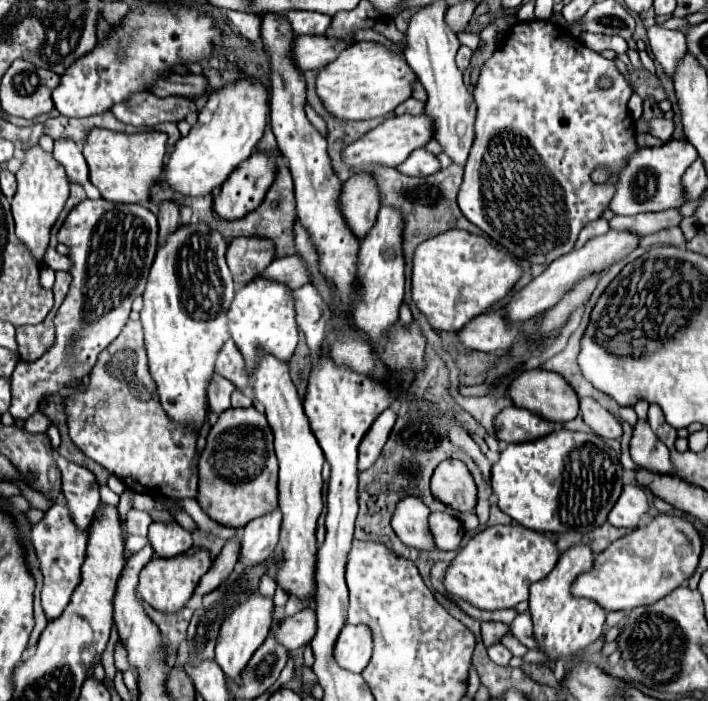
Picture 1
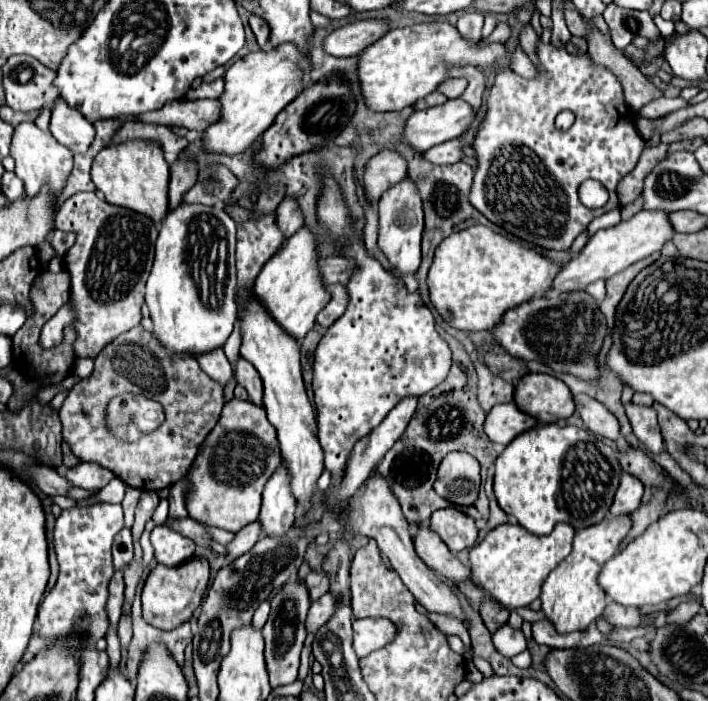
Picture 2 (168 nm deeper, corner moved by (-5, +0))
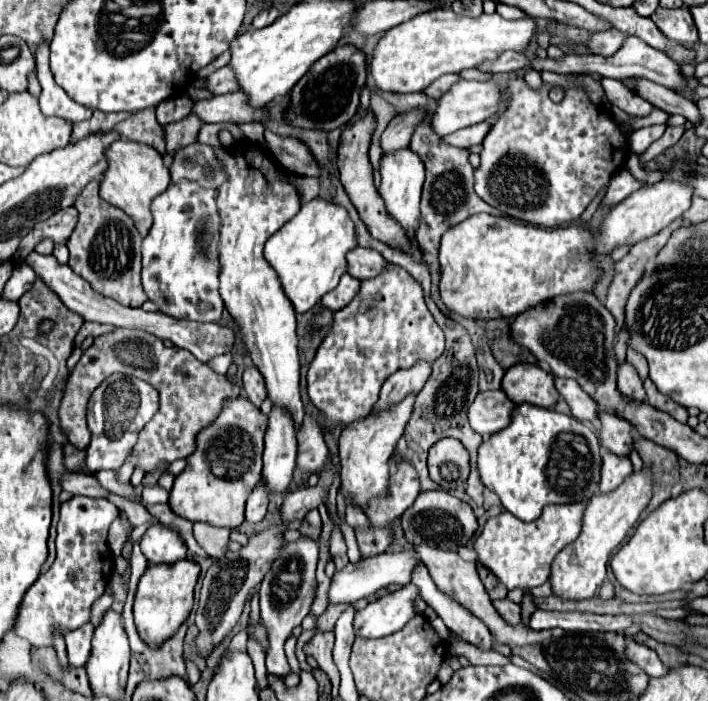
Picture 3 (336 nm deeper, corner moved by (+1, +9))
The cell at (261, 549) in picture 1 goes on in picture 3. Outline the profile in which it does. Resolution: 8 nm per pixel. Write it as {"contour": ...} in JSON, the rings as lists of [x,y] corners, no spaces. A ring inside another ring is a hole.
{"contour":[[[278,405],[268,413],[264,437],[264,469],[262,481],[270,491],[284,493],[292,481],[296,467],[296,425],[292,417]]]}

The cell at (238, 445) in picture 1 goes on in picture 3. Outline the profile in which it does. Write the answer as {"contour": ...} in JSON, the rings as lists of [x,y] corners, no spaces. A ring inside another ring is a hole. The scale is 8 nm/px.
{"contour":[[[246,397],[224,405],[218,419],[196,437],[196,451],[188,457],[186,469],[174,479],[170,489],[170,509],[190,523],[236,529],[244,521],[244,505],[262,477],[266,415]]]}

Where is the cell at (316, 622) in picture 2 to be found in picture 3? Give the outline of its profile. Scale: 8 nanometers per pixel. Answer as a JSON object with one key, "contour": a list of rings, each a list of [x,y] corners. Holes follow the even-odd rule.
{"contour":[[[406,547],[404,551],[398,551],[398,553],[382,553],[382,555],[374,555],[368,559],[360,559],[356,565],[348,563],[342,571],[338,571],[332,577],[332,585],[328,591],[330,603],[332,605],[344,603],[344,601],[356,603],[358,599],[368,597],[368,595],[372,595],[372,593],[376,593],[388,585],[408,585],[410,577],[412,577],[412,569],[418,563],[420,563],[420,557],[412,547]]]}

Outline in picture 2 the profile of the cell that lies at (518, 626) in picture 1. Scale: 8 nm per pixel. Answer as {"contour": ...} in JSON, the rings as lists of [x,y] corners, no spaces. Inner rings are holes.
{"contour":[[[538,620],[532,622],[532,638],[538,644],[546,644],[550,648],[556,650],[564,650],[564,648],[572,648],[586,632],[574,632],[574,634],[558,634],[554,630],[554,626],[548,620]]]}

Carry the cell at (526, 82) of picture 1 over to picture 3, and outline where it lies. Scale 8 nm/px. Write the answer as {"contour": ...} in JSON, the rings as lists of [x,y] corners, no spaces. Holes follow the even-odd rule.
{"contour":[[[516,77],[508,81],[508,109],[488,131],[480,153],[482,163],[474,173],[474,189],[488,205],[500,209],[508,217],[540,227],[560,227],[576,221],[596,193],[608,185],[628,155],[626,137],[620,133],[612,115],[602,107],[592,105],[580,85],[564,87],[566,97],[560,103],[550,101],[550,87],[552,85],[544,83],[542,89],[534,91],[524,79]]]}

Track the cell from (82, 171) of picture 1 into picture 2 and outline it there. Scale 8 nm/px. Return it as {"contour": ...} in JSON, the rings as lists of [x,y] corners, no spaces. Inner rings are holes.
{"contour":[[[64,100],[52,108],[50,132],[60,144],[70,148],[72,154],[86,154],[96,134],[92,122],[78,114],[78,110],[66,106]]]}

